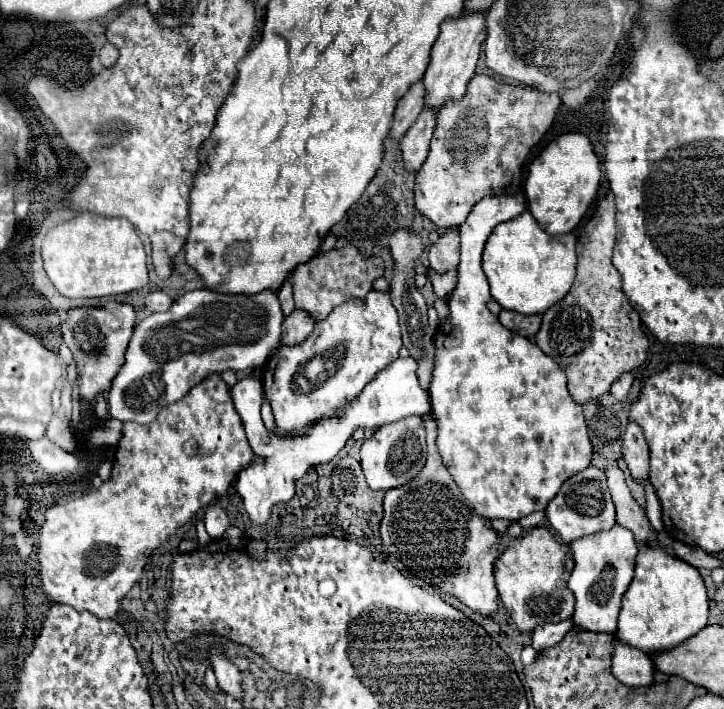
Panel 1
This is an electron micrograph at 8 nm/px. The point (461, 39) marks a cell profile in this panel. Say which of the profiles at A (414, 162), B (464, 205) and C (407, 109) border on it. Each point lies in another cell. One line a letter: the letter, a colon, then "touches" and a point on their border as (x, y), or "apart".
A: touches (431, 109)
B: touches (461, 98)
C: touches (424, 93)

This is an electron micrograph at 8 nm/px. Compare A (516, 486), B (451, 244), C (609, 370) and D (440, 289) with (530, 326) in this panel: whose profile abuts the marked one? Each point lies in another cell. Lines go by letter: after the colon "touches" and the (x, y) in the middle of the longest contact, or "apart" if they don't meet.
A: touches (512, 331)
B: apart
C: touches (539, 327)
D: apart

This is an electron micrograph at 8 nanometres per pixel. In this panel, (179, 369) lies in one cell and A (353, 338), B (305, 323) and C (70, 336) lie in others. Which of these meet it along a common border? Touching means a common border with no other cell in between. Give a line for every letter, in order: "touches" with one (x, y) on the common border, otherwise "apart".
A: touches (271, 356)
B: touches (281, 330)
C: touches (124, 357)

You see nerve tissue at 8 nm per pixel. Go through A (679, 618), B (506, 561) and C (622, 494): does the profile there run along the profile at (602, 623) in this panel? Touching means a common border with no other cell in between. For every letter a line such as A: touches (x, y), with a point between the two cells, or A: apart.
A: touches (626, 590)
B: touches (568, 579)
C: touches (631, 531)

